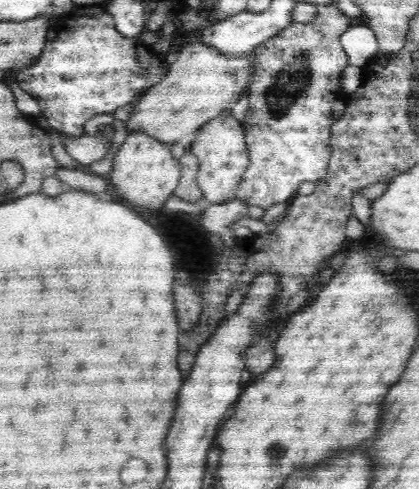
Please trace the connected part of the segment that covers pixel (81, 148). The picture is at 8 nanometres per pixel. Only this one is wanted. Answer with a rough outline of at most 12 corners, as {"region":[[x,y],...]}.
{"region":[[96,133],[64,138],[73,160],[85,166],[109,152],[111,138]]}

